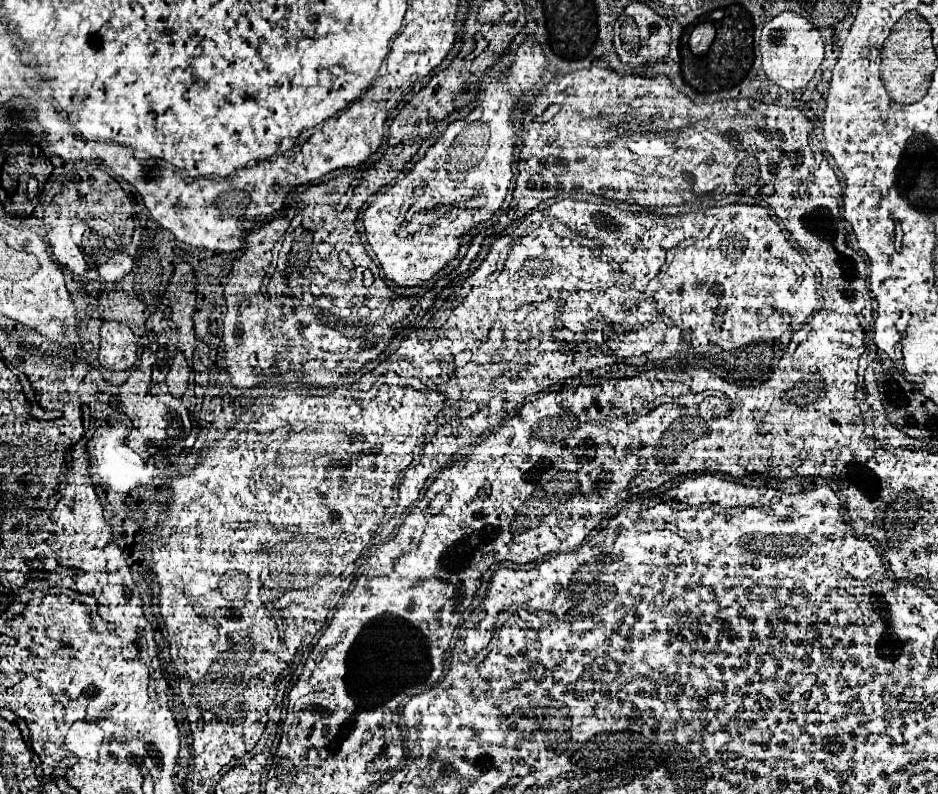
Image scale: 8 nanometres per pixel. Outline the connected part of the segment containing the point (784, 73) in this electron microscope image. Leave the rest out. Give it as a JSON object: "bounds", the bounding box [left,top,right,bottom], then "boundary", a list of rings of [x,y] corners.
{"bounds":[761,10,825,90],"boundary":[[[785,10],[763,26],[761,54],[763,54],[765,74],[781,88],[797,90],[807,86],[807,82],[813,78],[813,74],[823,62],[825,50],[823,50],[821,32],[811,24],[811,20],[793,10]]]}

